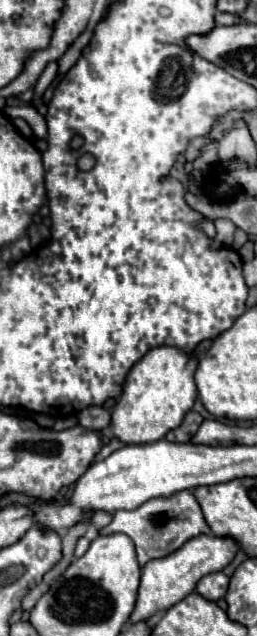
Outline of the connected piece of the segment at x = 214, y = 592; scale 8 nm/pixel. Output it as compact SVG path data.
M221 571L209 573L197 583L197 593L209 601L217 601L217 599L225 597L227 585L229 585L229 577L225 573L221 573Z

